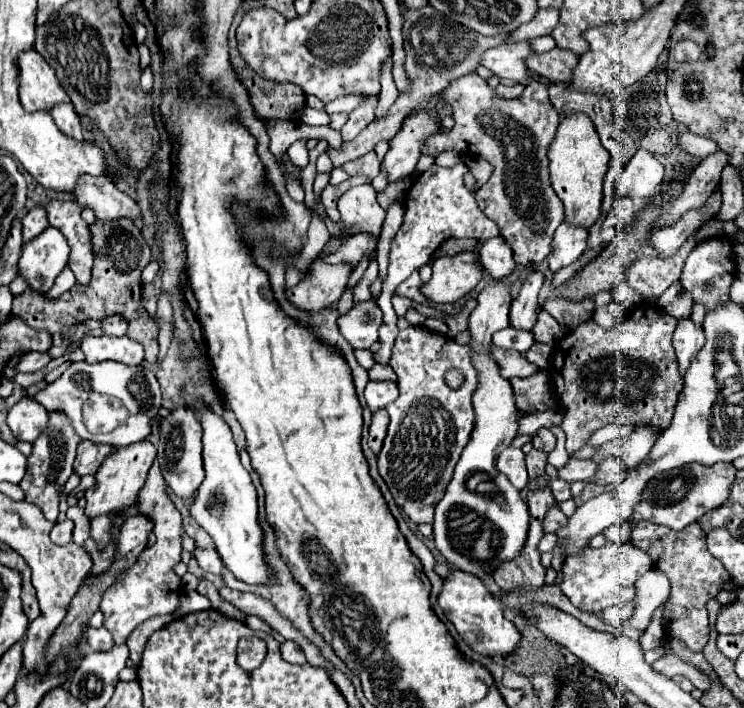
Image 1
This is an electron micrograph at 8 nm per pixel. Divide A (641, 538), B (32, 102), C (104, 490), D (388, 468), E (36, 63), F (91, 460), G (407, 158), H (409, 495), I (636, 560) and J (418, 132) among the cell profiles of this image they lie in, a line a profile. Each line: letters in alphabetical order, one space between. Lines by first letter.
A
B E
C
D H
F
G J
I

